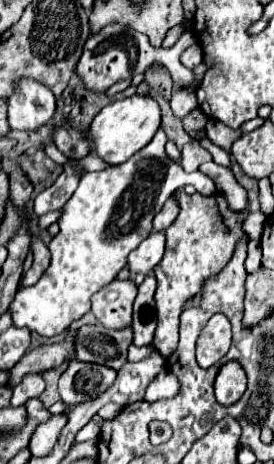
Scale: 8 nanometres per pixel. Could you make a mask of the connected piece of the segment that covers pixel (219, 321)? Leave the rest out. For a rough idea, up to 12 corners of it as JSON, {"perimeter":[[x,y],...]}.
{"perimeter":[[213,315],[197,341],[197,363],[211,367],[229,351],[229,319]]}

